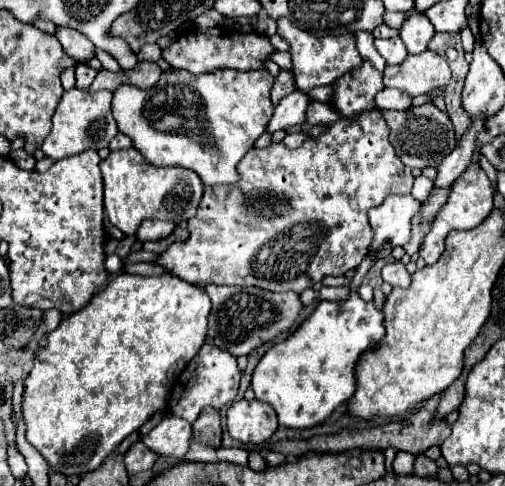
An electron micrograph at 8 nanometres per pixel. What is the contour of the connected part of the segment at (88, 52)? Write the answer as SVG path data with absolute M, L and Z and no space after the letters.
M57 28L55 36L65 48L65 54L69 54L69 58L73 58L77 64L87 64L91 58L95 58L95 46L77 30Z

